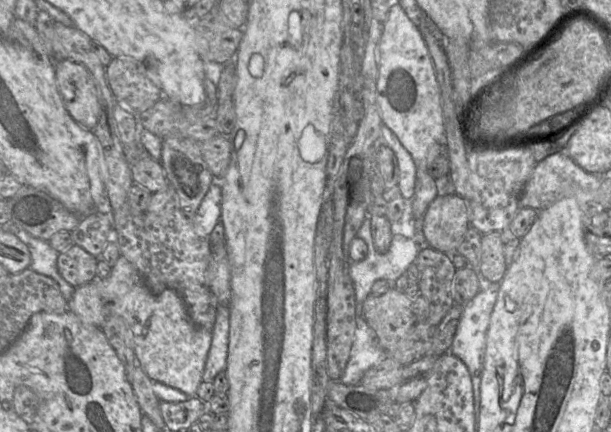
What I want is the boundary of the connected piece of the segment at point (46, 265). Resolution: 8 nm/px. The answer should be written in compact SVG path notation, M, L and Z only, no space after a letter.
M21 229L18 238L28 246L30 251L31 263L29 268L54 279L64 298L69 301L75 287L65 281L58 272L57 258L59 253L50 246L49 241L35 238L29 235L24 229Z

